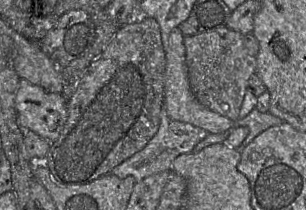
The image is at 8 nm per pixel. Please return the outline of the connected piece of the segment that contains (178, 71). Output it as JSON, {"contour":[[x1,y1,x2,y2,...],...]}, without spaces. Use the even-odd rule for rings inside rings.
{"contour":[[179,27,171,31,168,39,164,78,164,109,171,119,190,123,212,134,224,133,234,125,234,121,209,109,194,95,189,82,184,34]]}

